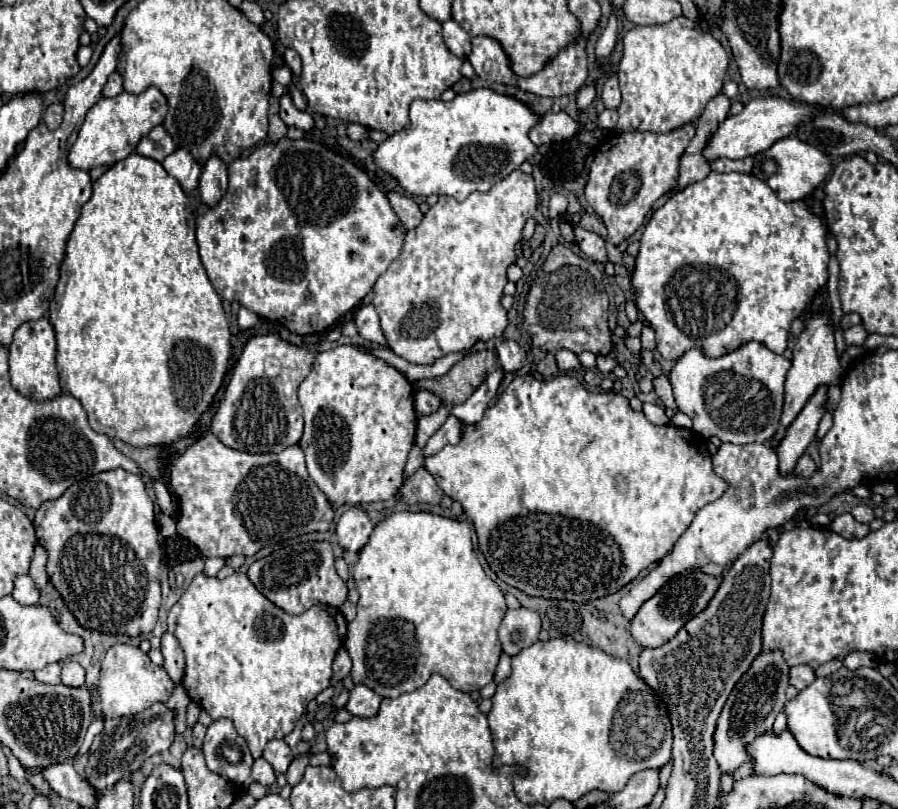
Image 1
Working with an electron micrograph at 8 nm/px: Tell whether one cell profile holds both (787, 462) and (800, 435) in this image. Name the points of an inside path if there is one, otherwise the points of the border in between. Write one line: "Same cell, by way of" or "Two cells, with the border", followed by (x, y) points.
Same cell, by way of (789, 446)

